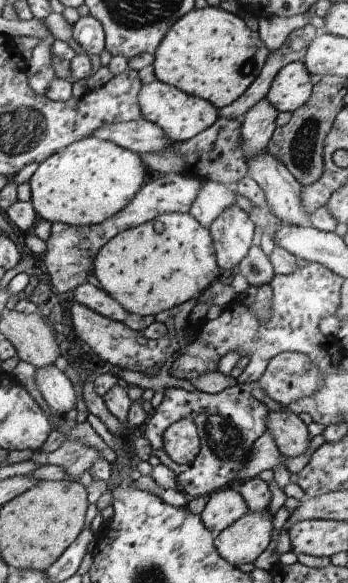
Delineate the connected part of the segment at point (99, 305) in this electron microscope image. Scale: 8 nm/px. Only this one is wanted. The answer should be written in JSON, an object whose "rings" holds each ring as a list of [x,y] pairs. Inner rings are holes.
{"rings":[[[87,282],[76,287],[73,291],[73,301],[89,307],[93,311],[112,319],[116,322],[124,322],[128,312],[117,303],[105,290],[95,287]]]}

